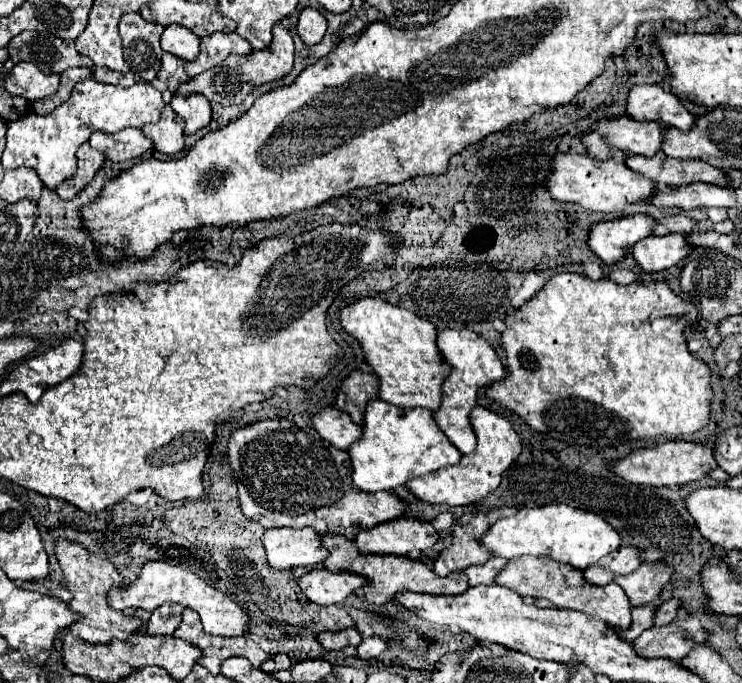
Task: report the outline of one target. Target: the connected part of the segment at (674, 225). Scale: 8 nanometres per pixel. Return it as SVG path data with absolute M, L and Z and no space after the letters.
M666 215L654 227L654 235L668 235L668 233L692 233L696 229L696 221L684 215Z

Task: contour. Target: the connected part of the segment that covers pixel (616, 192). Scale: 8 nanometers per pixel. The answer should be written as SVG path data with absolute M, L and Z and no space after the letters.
M612 149L608 159L598 161L590 159L588 155L570 155L570 153L556 153L552 157L552 167L546 179L546 189L556 201L576 203L588 211L602 211L610 213L614 209L624 209L626 203L638 203L648 199L654 193L654 183L644 179L642 175L630 171L624 165L624 153Z

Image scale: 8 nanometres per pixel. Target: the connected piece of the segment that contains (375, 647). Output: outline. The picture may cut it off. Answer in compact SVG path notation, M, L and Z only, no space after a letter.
M380 637L364 639L364 641L356 647L356 659L366 659L366 661L370 661L370 659L378 657L386 647L388 647L388 643L386 643L384 639L380 639Z

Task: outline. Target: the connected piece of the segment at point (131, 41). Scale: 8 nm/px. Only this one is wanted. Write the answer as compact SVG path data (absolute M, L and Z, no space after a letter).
M126 13L122 15L118 29L122 37L124 59L130 65L130 71L142 81L152 81L164 55L160 49L160 35L164 27L144 21L140 13Z

